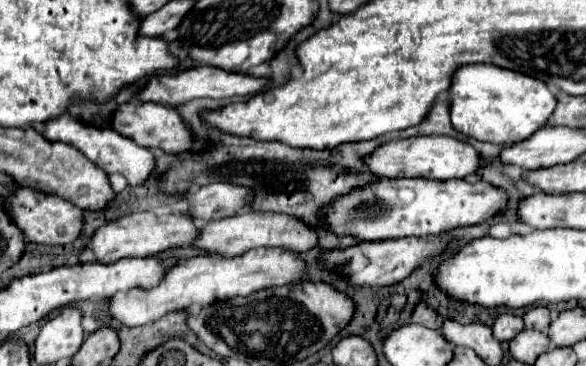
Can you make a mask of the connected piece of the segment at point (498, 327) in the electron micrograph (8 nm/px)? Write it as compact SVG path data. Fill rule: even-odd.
M499 315L491 329L497 341L511 341L523 329L523 319L515 315Z

